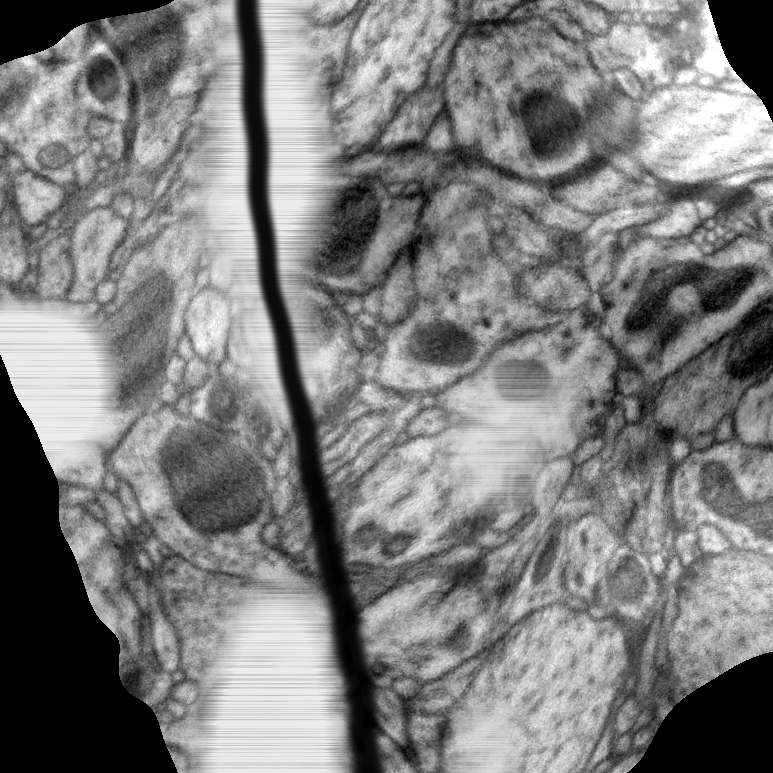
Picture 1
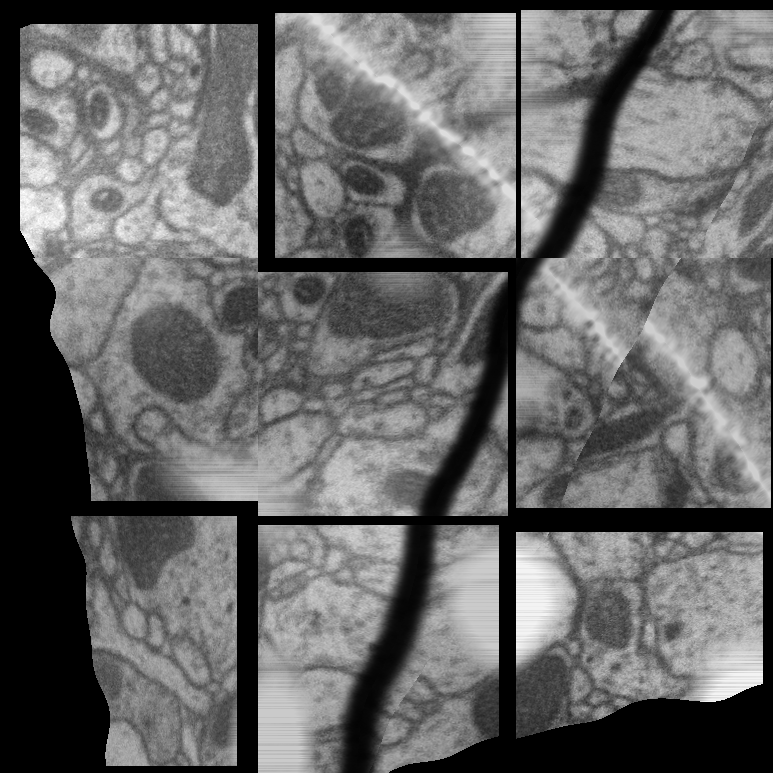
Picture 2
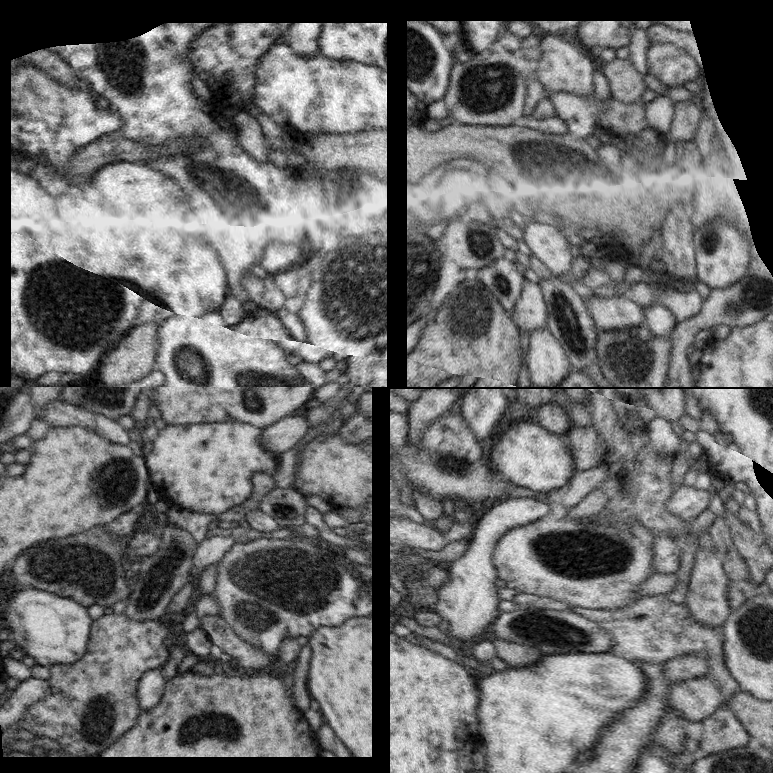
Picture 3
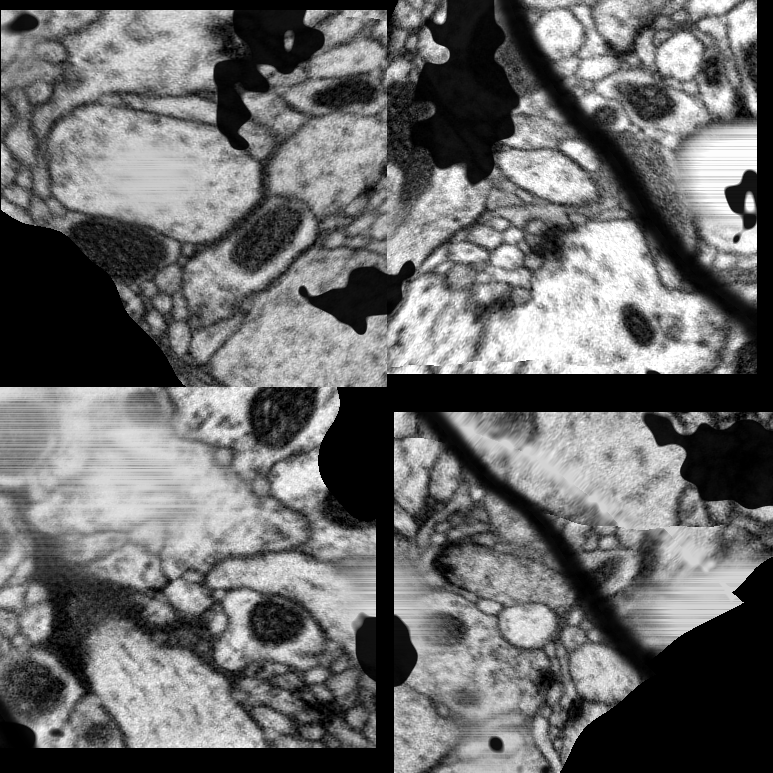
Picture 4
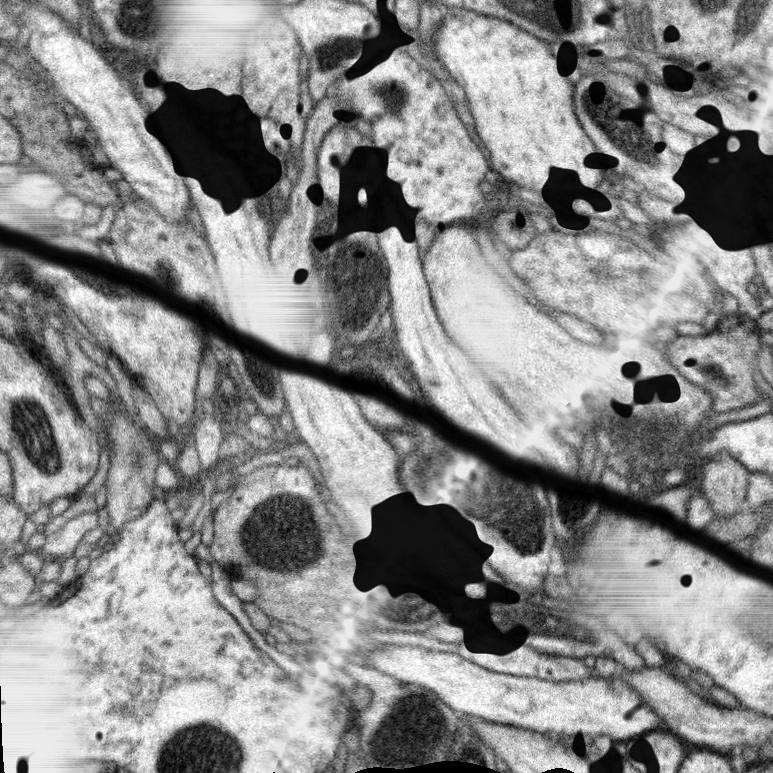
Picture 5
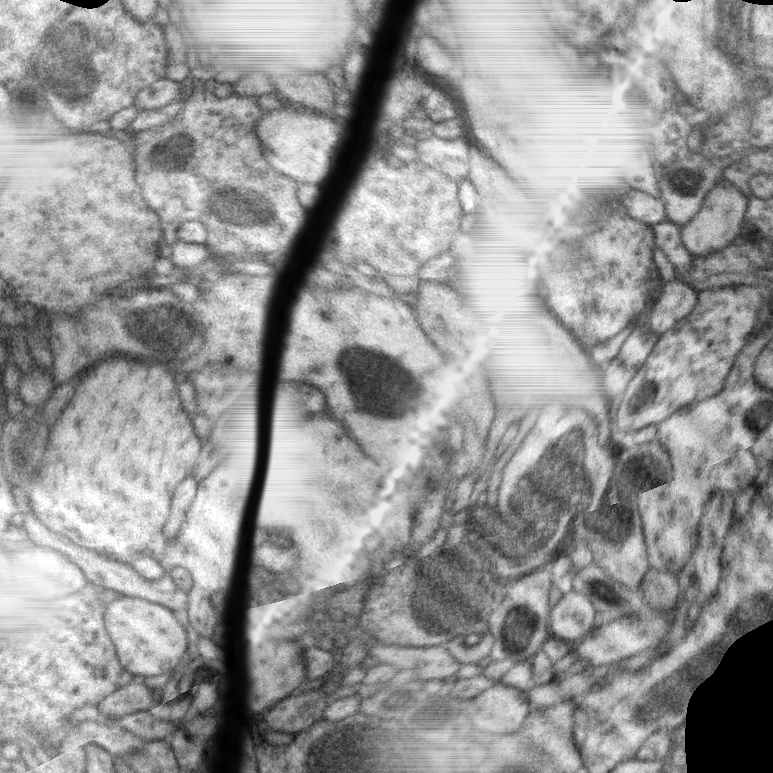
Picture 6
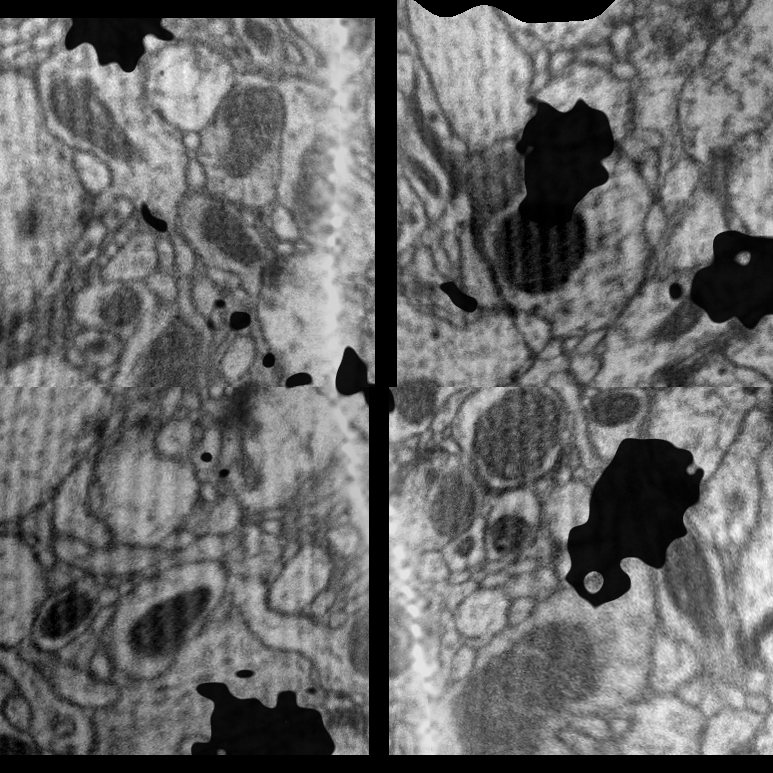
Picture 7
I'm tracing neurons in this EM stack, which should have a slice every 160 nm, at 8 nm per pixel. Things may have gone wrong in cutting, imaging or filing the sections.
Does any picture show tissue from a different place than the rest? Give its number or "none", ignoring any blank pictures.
5

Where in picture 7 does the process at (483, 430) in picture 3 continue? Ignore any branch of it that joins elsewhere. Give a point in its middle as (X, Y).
(342, 539)

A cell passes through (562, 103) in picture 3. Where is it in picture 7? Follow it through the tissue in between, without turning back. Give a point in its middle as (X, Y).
(666, 745)

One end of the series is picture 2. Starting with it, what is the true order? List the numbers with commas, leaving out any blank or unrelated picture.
2, 4, 6, 1, 7, 3

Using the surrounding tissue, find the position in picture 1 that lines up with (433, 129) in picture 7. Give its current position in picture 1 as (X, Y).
(707, 190)

